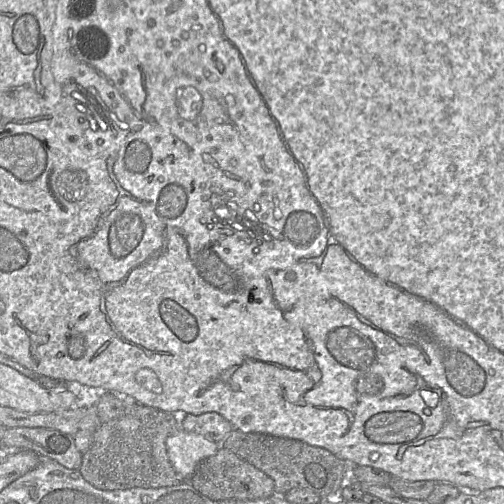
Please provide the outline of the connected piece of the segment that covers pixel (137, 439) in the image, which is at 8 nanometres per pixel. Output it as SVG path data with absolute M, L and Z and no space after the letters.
M126 403L121 417L103 423L94 433L91 446L83 453L79 468L82 477L105 491L180 484L184 480L172 466L166 449L166 439L178 429L177 417L139 403Z

